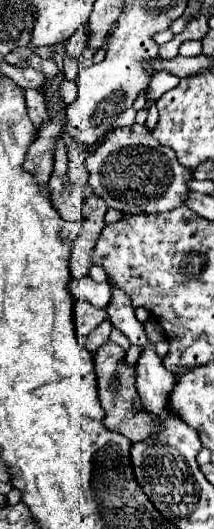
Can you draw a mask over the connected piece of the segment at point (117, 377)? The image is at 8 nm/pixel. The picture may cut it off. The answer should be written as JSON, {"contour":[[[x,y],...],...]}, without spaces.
{"contour":[[[107,342],[105,346],[101,346],[95,352],[93,360],[95,360],[95,374],[97,374],[97,384],[99,384],[99,400],[105,408],[103,424],[109,430],[127,436],[133,442],[145,442],[145,438],[157,436],[159,428],[153,426],[151,418],[141,416],[139,396],[137,396],[137,390],[135,390],[135,370],[125,366],[125,350],[119,348],[113,342]]]}

